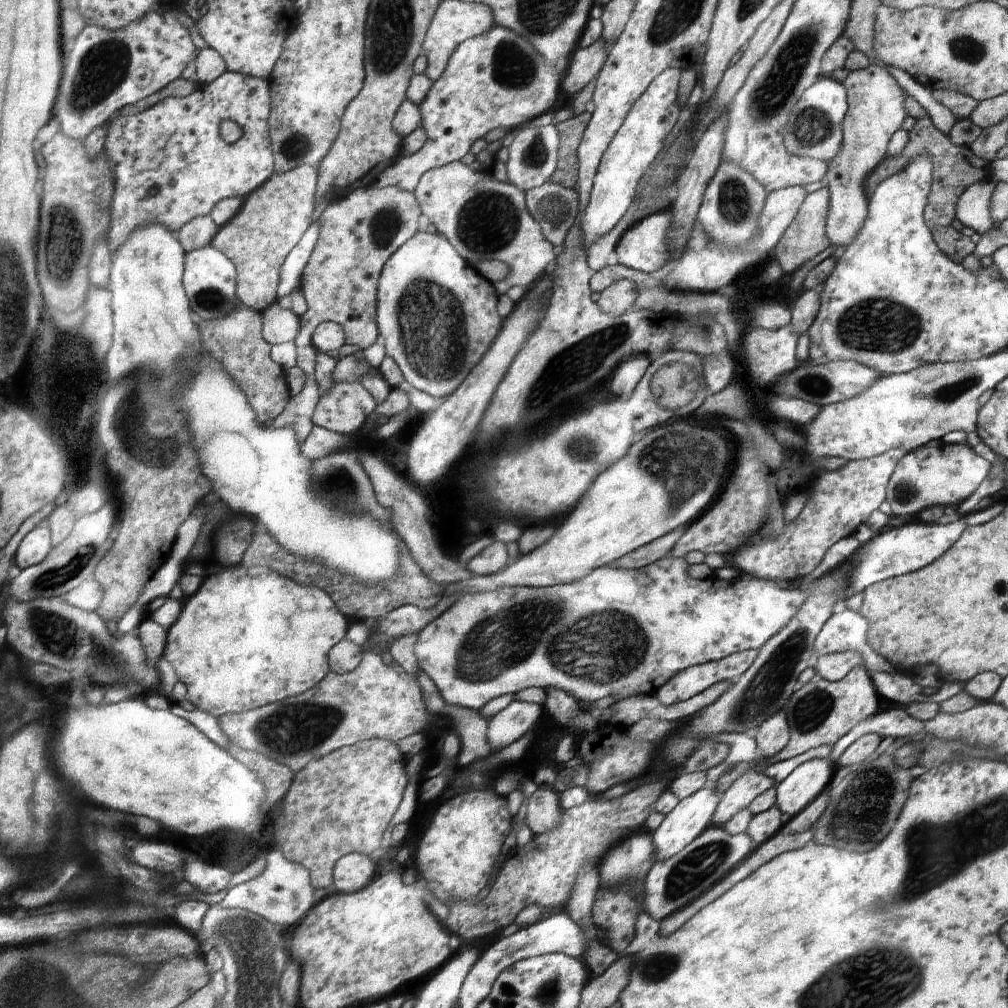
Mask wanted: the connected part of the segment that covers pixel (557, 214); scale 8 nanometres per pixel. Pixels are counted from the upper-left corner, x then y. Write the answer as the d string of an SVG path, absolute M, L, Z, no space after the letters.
M548 180L539 187L525 191L525 198L529 212L541 225L545 238L558 250L569 230L577 224L581 212L577 190Z

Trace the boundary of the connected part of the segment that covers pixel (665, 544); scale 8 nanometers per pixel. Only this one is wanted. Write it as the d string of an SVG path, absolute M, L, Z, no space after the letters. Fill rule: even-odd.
M682 526L682 528L673 530L672 533L664 534L664 536L641 546L640 549L633 550L632 553L626 554L626 556L620 560L613 561L610 565L632 570L638 570L645 566L652 565L653 562L668 557L677 546L677 542L685 536L688 530L688 526Z

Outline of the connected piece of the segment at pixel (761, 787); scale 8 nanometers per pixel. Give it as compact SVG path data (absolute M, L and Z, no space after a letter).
M759 771L744 772L722 793L722 800L716 807L712 825L722 827L734 814L749 808L752 800L774 787L774 778Z

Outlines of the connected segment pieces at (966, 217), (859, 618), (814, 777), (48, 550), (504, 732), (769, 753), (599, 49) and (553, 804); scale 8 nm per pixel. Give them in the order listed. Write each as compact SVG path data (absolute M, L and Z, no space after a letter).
M990 177L984 182L974 182L958 197L954 216L968 228L974 228L978 234L990 234L996 223L990 216L990 200L996 188L996 181Z
M845 599L839 600L832 608L832 616L824 622L814 639L814 654L819 657L824 654L858 650L865 659L864 667L871 673L898 671L898 666L892 666L868 646L868 630L868 620L860 612L848 610Z
M810 758L798 765L775 787L776 806L789 816L802 812L821 792L832 784L832 770L827 759Z
M50 526L36 527L22 542L17 554L17 566L23 571L44 562L54 550Z
M513 700L502 711L488 718L486 738L489 748L495 752L510 746L545 717L543 705Z
M778 711L773 717L762 722L757 728L755 738L758 752L766 759L771 759L786 748L789 741L789 726L785 711Z
M601 38L589 47L578 48L566 68L560 89L568 94L580 93L590 82L595 80L597 74L604 68L608 56L604 40Z
M540 786L528 799L526 824L533 836L546 834L560 826L562 808L559 793L548 786Z

